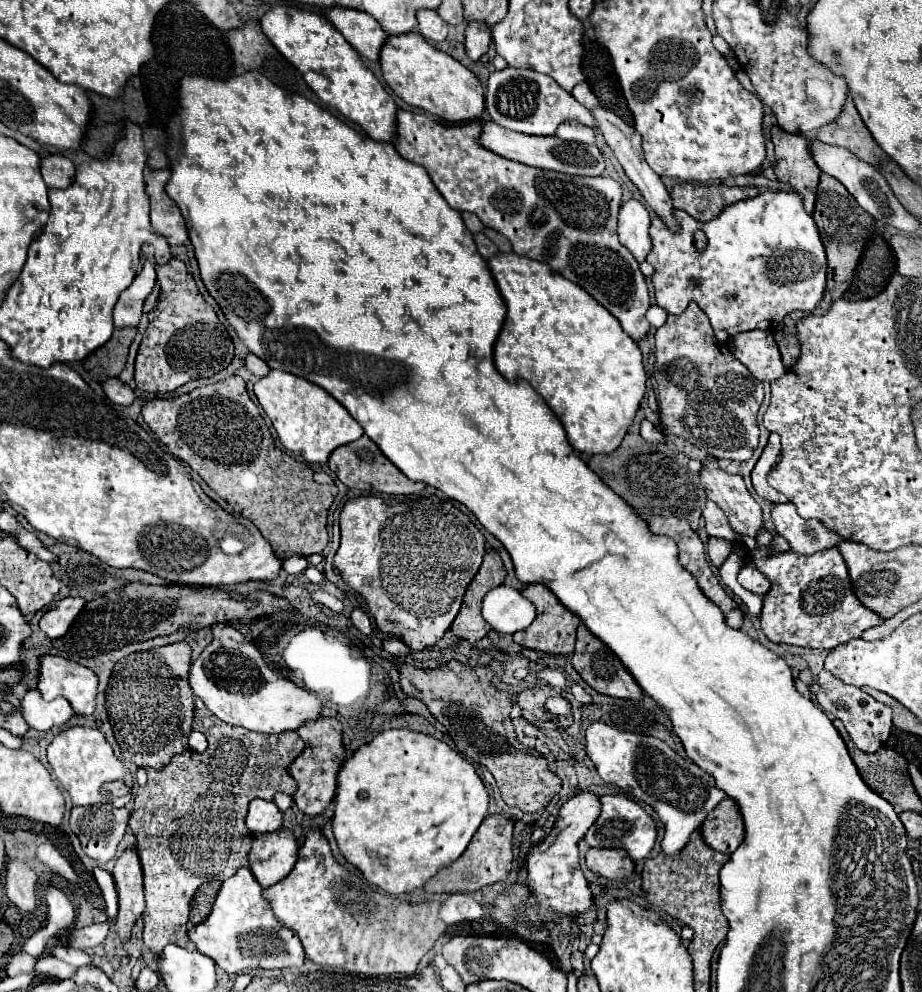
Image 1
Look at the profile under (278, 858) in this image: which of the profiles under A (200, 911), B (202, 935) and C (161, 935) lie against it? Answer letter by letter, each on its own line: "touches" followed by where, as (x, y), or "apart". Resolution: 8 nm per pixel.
A: apart
B: touches (255, 877)
C: touches (249, 850)

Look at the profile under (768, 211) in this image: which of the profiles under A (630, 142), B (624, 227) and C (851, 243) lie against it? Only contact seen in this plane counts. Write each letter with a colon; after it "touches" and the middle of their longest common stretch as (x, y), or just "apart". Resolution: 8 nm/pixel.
A: touches (667, 224)
B: touches (650, 239)
C: touches (826, 260)

